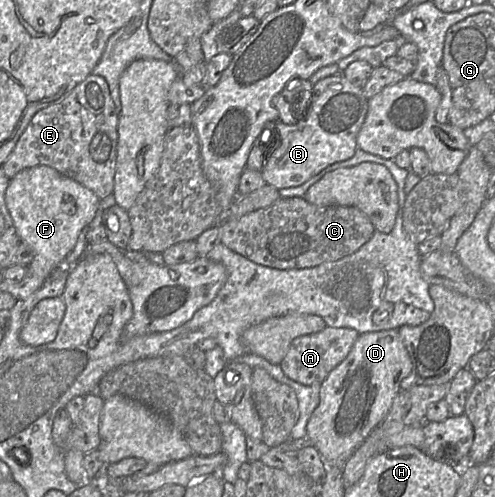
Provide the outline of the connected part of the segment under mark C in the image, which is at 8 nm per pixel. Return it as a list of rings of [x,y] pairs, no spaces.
[[[304,197],[279,198],[267,208],[225,221],[221,225],[221,244],[262,266],[305,269],[353,254],[374,232],[367,215],[355,207],[316,206]]]

